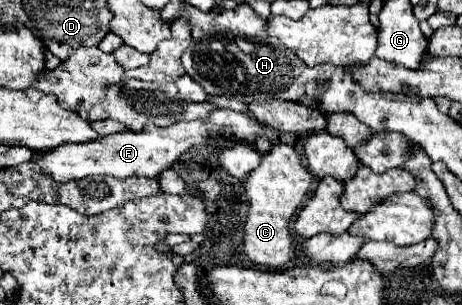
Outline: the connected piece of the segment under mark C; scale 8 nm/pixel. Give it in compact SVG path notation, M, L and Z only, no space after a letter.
M277 143L271 147L269 153L261 157L261 163L257 169L249 171L243 179L243 189L247 197L247 221L245 221L245 253L247 257L261 269L281 269L285 267L293 257L297 239L293 239L289 223L295 211L305 203L307 193L311 191L313 175L305 165L301 163L297 151L289 145Z

